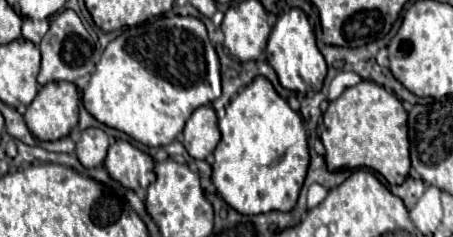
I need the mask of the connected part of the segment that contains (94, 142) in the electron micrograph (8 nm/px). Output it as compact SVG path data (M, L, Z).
M102 129L82 131L80 141L76 143L76 155L84 167L98 167L104 163L108 151L108 137Z

